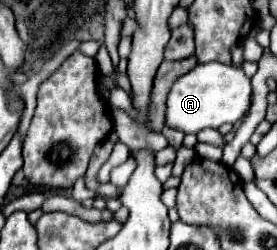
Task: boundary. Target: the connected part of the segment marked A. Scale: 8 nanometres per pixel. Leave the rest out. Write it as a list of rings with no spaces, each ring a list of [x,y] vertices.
[[[208,62],[198,64],[194,70],[178,78],[168,94],[166,126],[182,130],[184,134],[198,134],[204,128],[220,128],[222,124],[238,122],[250,108],[250,78],[242,68]]]

